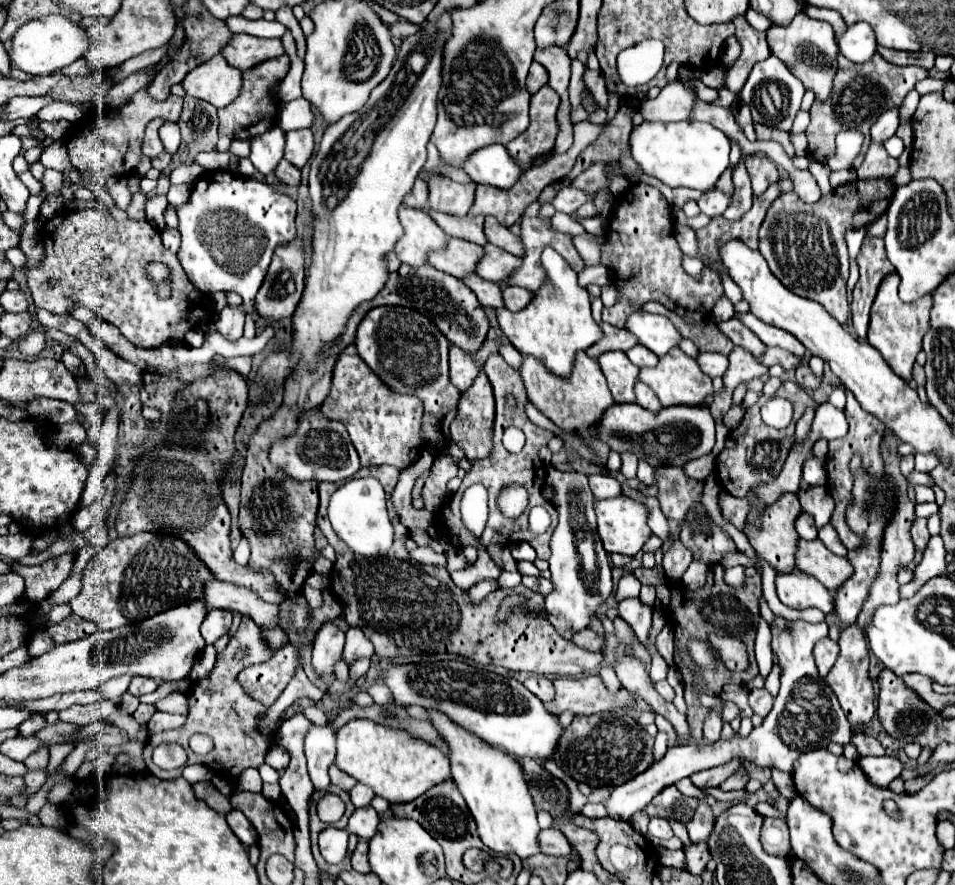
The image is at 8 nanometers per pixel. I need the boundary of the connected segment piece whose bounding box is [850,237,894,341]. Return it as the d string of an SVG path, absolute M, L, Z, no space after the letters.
M866 237L862 251L858 255L858 265L860 265L860 279L858 279L858 289L854 289L850 311L858 339L866 341L870 307L874 303L878 285L888 273L894 271L892 263L888 263L888 257L884 255L884 239Z

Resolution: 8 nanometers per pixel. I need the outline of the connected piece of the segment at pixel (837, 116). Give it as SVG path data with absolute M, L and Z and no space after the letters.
M878 53L862 65L852 63L852 61L844 59L842 55L838 55L838 71L836 71L836 77L834 77L830 97L826 101L816 99L812 103L812 109L810 109L812 119L810 119L810 125L806 129L808 157L818 161L818 163L828 163L828 159L834 157L834 139L836 139L838 131L856 129L864 135L862 151L854 159L854 169L858 169L862 159L864 159L864 153L868 149L870 127L872 127L872 123L876 123L876 117L880 113L884 113L888 107L898 107L902 103L902 99L906 97L906 93L910 89L914 89L914 85L922 77L928 77L926 69L916 67L916 65L898 67L898 65L886 63Z

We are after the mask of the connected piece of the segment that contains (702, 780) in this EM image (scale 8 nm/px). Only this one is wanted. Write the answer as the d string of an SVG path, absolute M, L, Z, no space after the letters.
M733 759L726 763L726 765L722 765L722 767L712 767L712 769L700 771L700 773L692 775L690 779L694 781L696 787L718 787L724 779L728 779L730 775L734 775L741 765L741 760Z

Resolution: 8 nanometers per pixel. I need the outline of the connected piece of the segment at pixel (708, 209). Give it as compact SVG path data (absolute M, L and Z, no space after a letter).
M714 187L712 191L702 193L698 207L700 207L700 211L706 213L708 217L718 217L718 215L722 215L722 213L730 207L730 201L732 201L730 195L722 193L720 189Z

